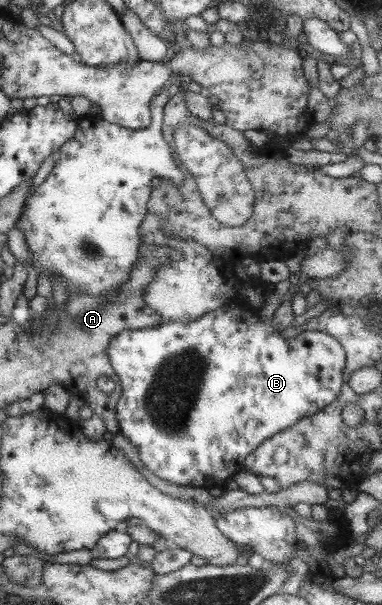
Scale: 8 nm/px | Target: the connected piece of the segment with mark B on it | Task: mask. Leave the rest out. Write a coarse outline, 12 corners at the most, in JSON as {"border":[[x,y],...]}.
{"border":[[245,300],[118,332],[118,433],[217,490],[337,398],[344,350]]}

